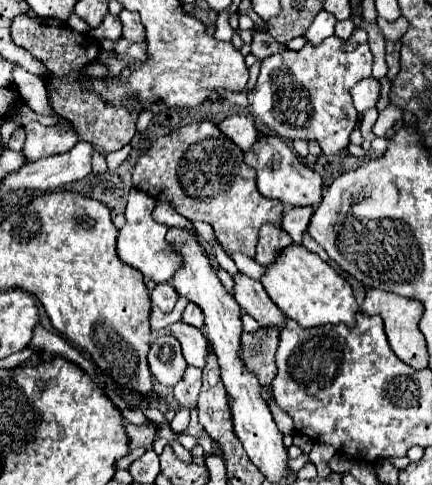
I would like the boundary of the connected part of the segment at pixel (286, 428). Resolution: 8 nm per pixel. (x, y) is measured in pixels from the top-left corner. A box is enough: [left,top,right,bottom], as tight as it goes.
[269,398,295,434]

